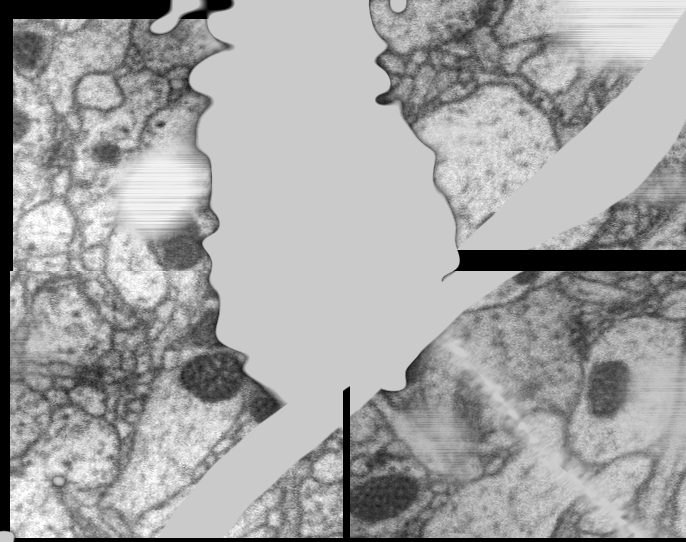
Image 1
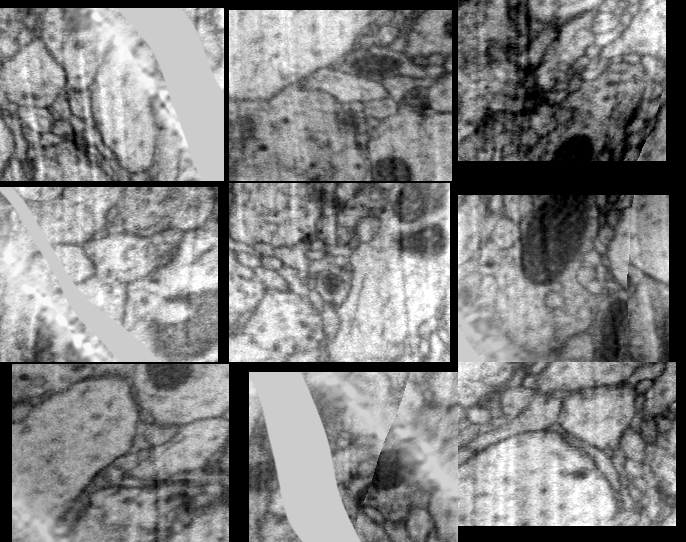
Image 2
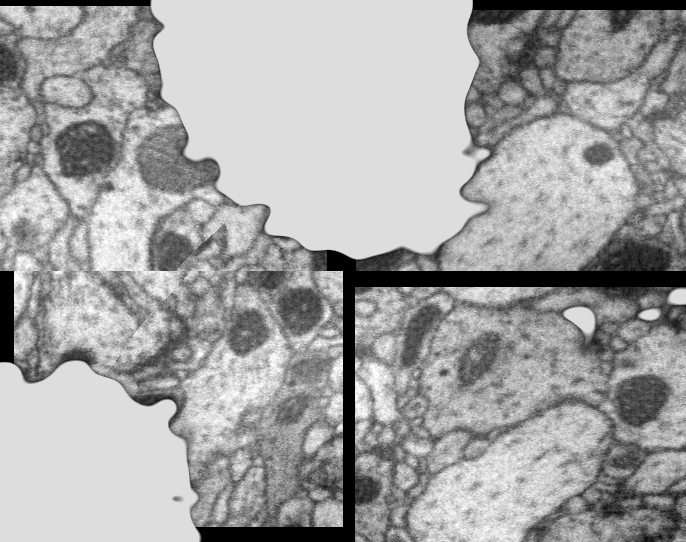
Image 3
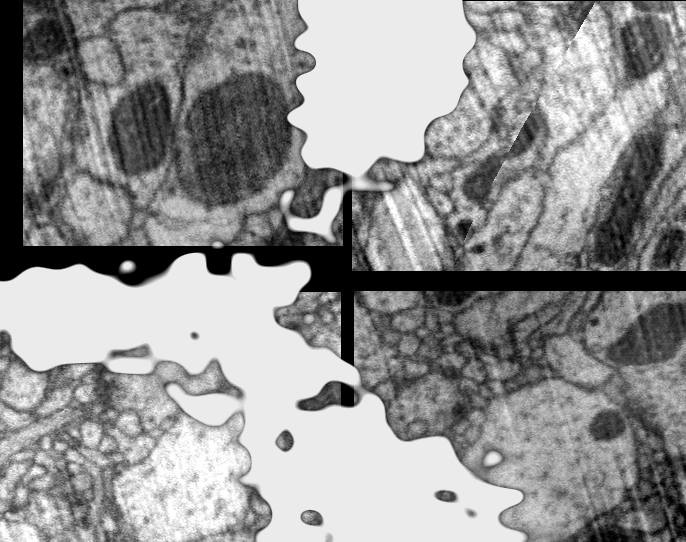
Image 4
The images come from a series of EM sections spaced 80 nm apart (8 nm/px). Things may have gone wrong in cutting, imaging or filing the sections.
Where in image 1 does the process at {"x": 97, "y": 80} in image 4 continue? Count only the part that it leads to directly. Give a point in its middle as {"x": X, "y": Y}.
{"x": 96, "y": 90}

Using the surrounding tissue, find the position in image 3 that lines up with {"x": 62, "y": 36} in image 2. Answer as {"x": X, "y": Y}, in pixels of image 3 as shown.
{"x": 60, "y": 170}

